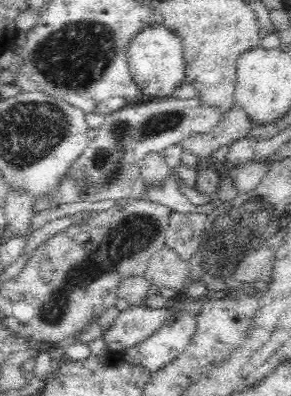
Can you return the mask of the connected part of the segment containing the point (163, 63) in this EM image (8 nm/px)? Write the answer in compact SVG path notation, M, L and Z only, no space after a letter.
M163 24L142 29L127 46L126 57L133 80L146 100L166 99L185 82L182 40Z

